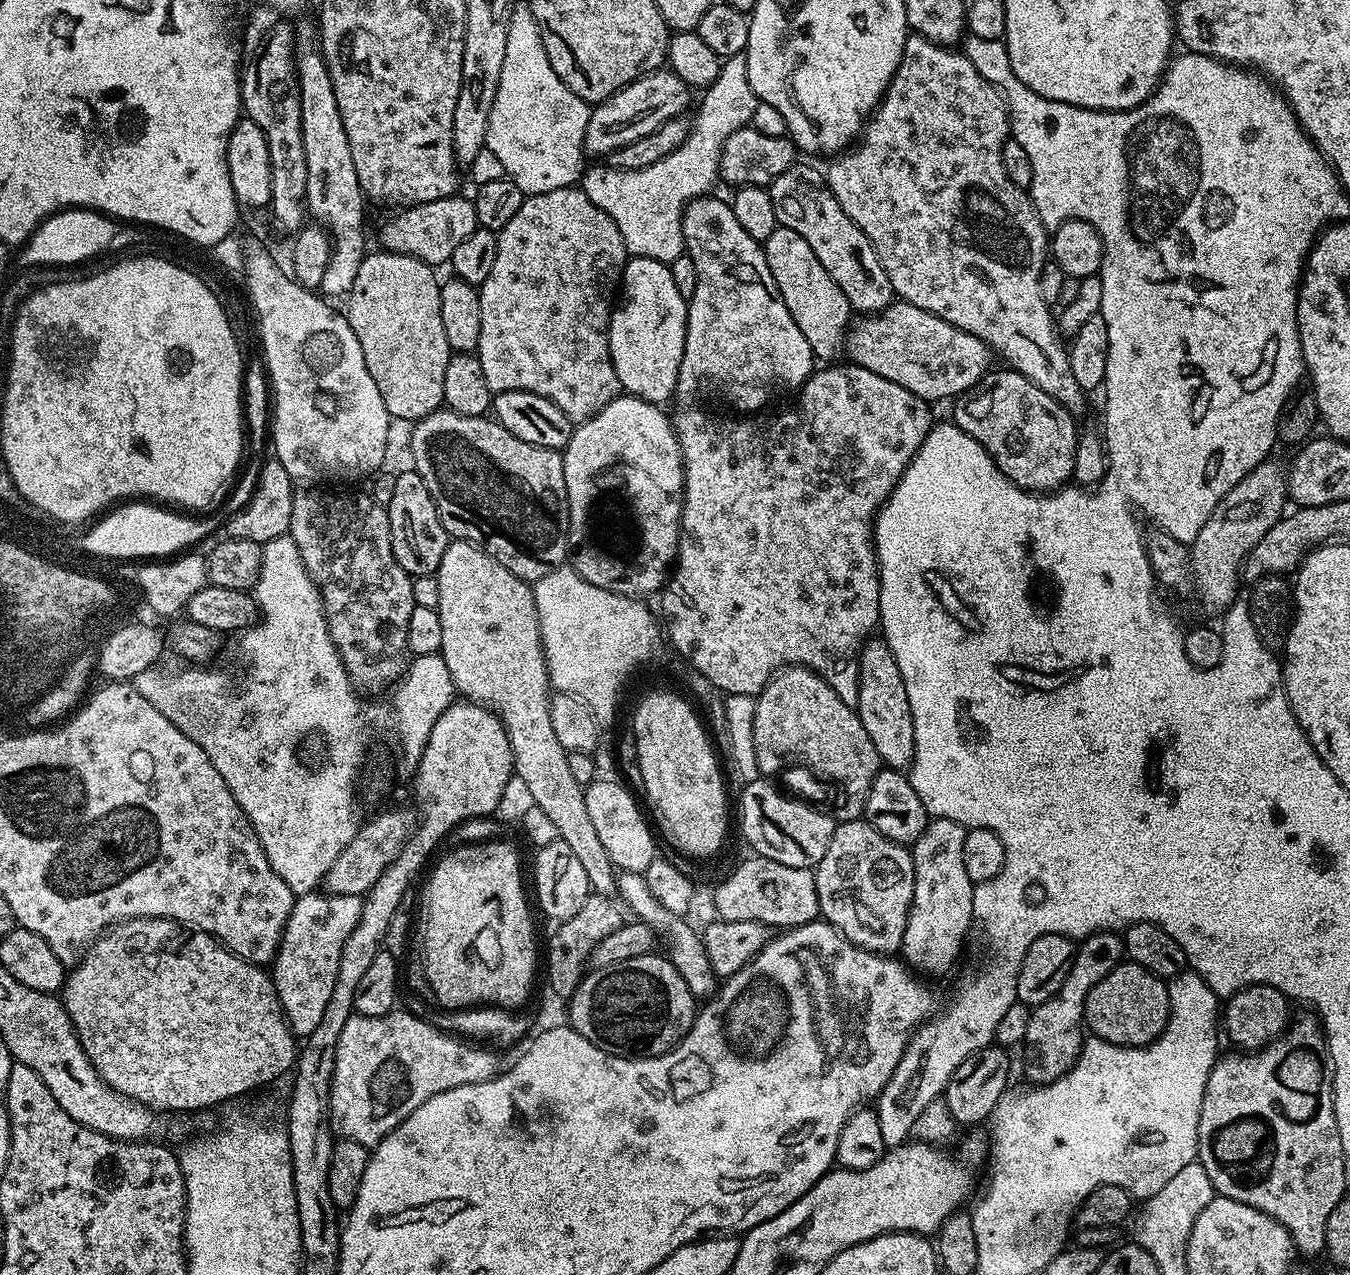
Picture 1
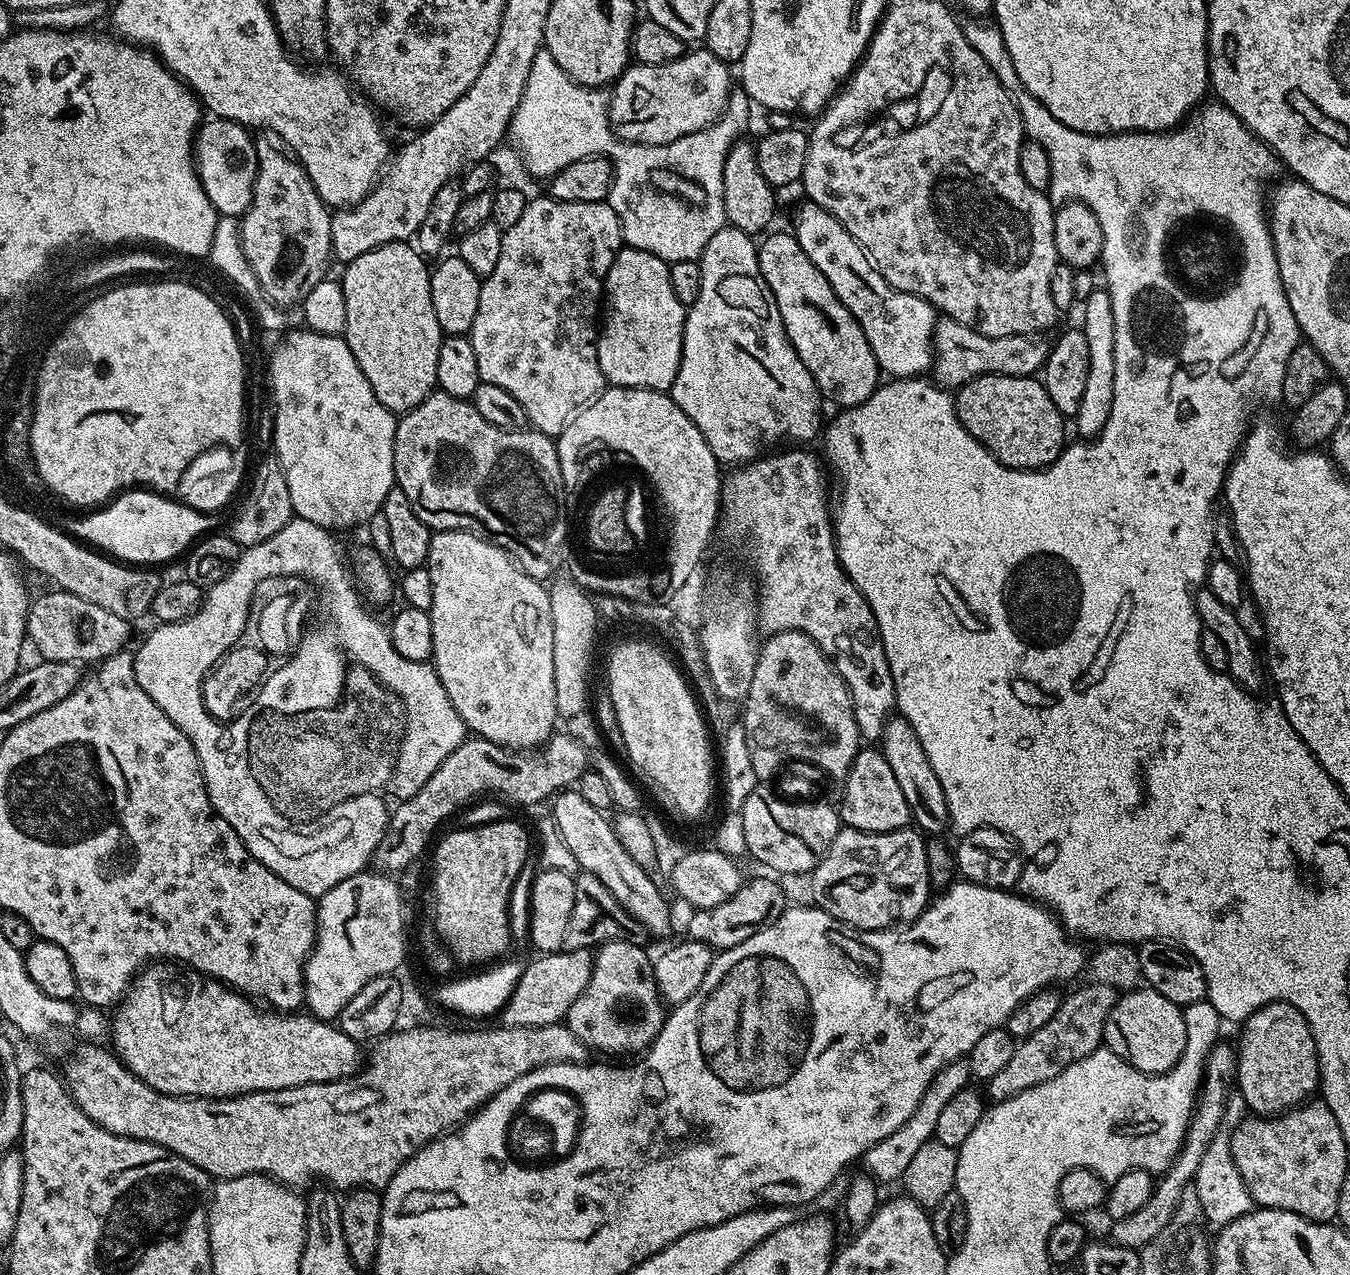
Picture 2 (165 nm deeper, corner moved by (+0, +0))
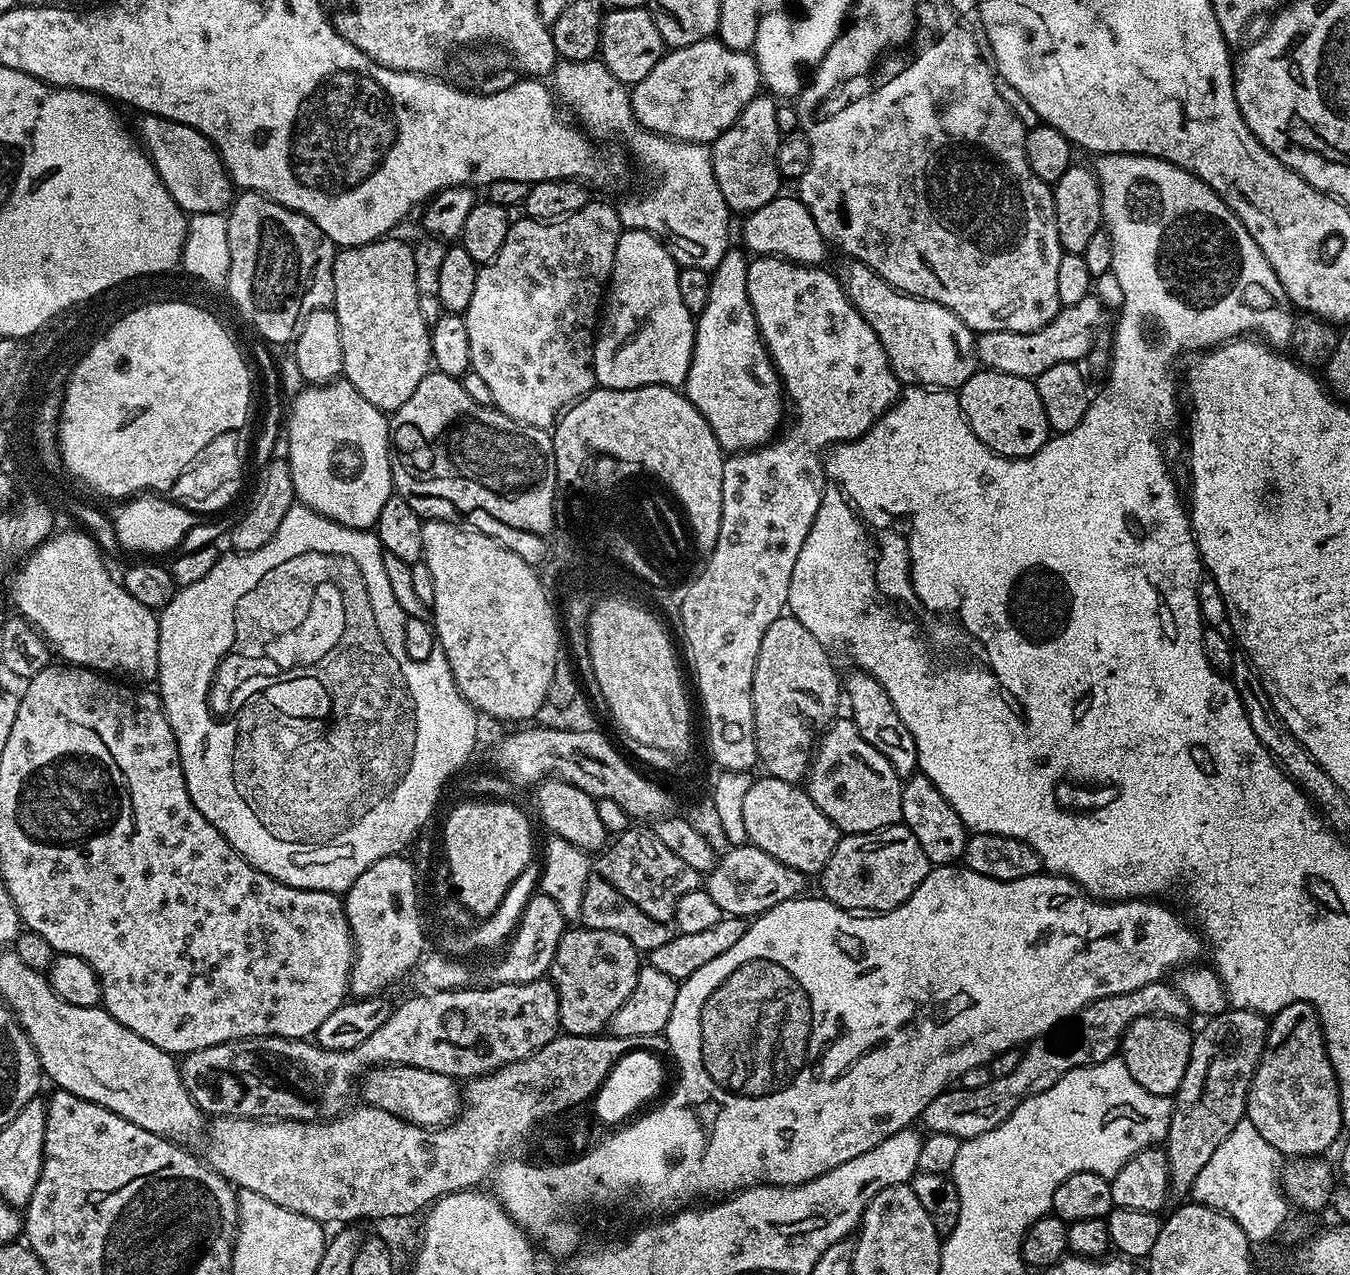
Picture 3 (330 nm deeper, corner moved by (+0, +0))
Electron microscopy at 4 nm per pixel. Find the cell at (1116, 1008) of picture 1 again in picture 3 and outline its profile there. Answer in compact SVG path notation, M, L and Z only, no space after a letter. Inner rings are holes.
M1147 1016L1146 1018L1138 1018L1129 1028L1124 1031L1124 1039L1120 1042L1119 1055L1126 1062L1126 1070L1130 1070L1130 1074L1134 1074L1134 1082L1138 1082L1138 1086L1146 1086L1146 1090L1150 1090L1150 1094L1158 1094L1159 1096L1175 1097L1178 1086L1182 1086L1182 1074L1186 1074L1186 1066L1190 1062L1190 1050L1192 1049L1193 1033L1184 1029L1185 1025L1178 1020L1171 1020L1169 1016Z

